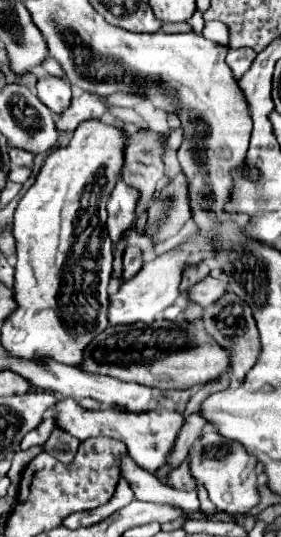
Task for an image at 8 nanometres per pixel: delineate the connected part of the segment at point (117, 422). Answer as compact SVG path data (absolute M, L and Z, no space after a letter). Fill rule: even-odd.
M60 399L54 405L54 409L56 409L54 411L56 427L62 427L62 431L70 433L72 437L76 437L80 441L86 441L90 437L100 437L100 435L118 439L128 447L128 453L134 457L134 461L140 467L148 469L152 475L156 473L156 469L162 463L166 463L166 457L172 451L172 445L178 437L178 431L184 425L184 417L172 409L166 409L166 407L156 407L148 413L136 415L136 413L130 413L130 411L118 409L118 407L108 407L102 411L88 411L80 405L76 405L72 399Z

